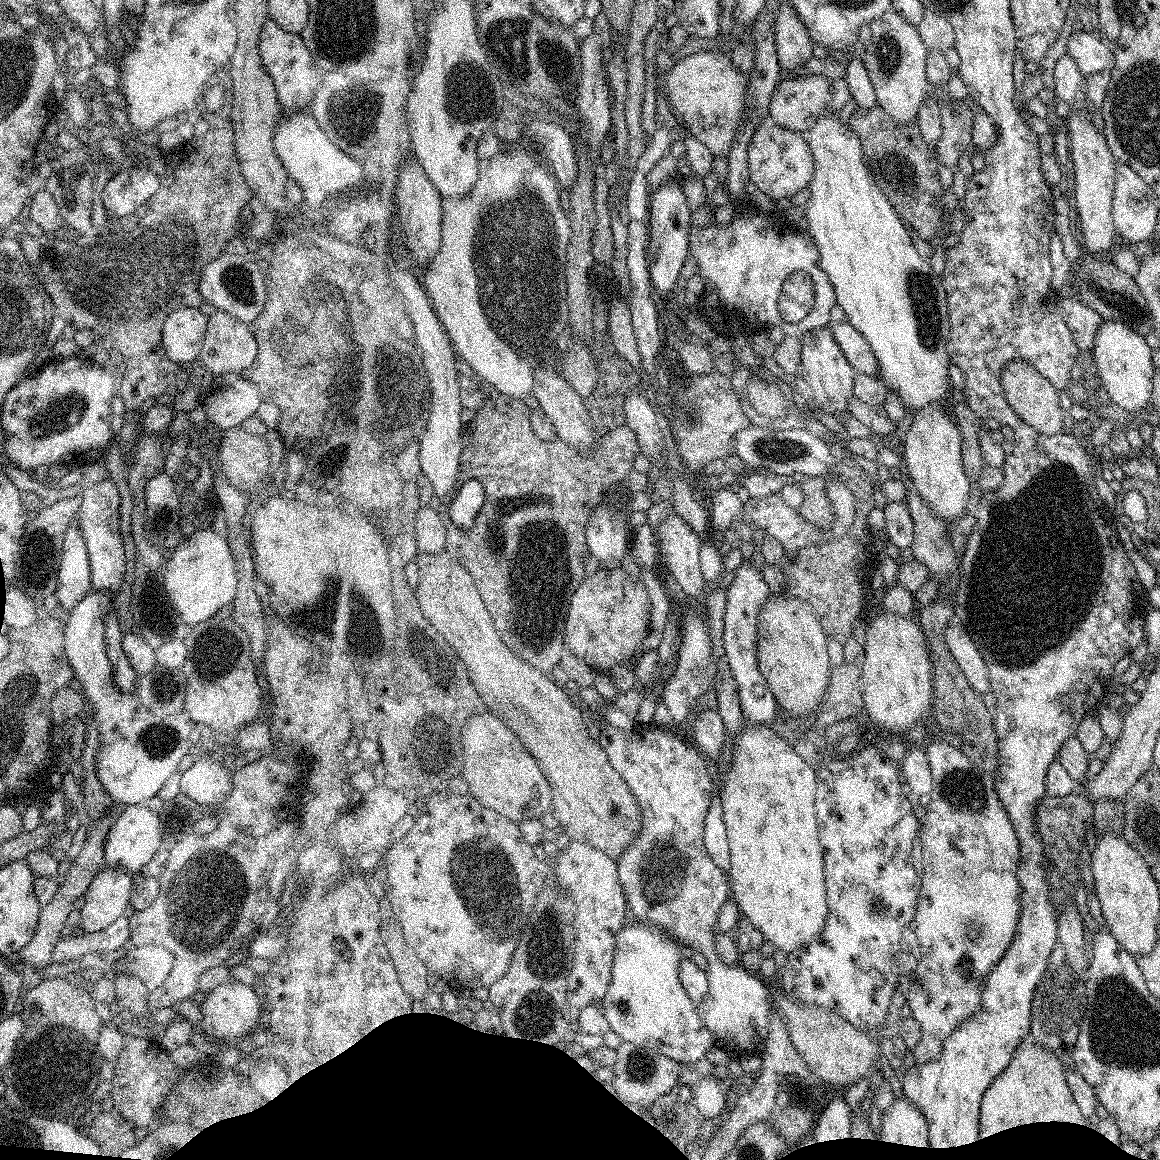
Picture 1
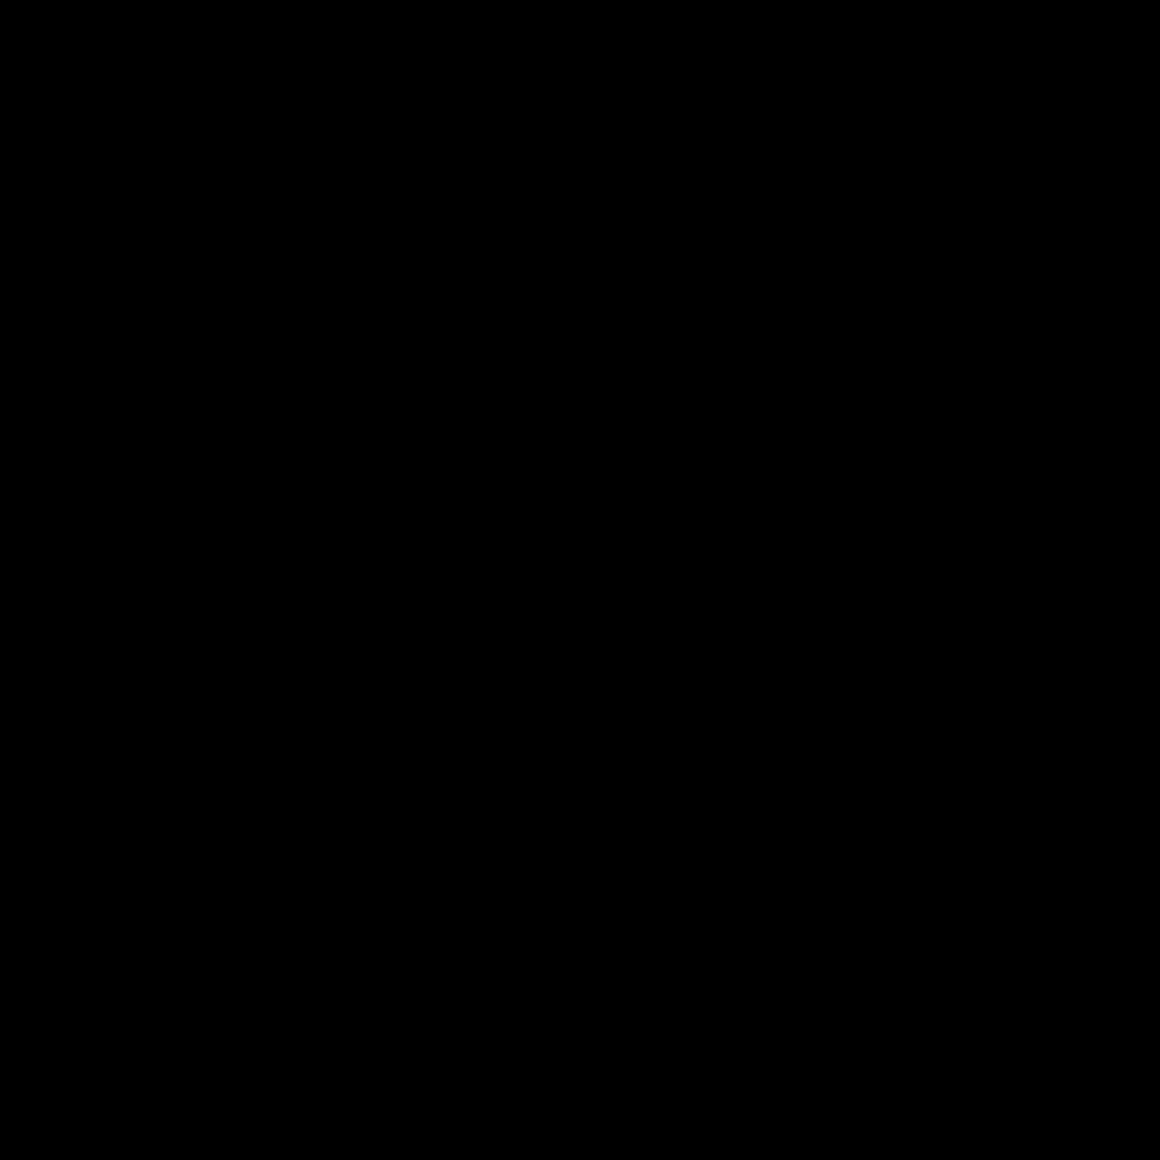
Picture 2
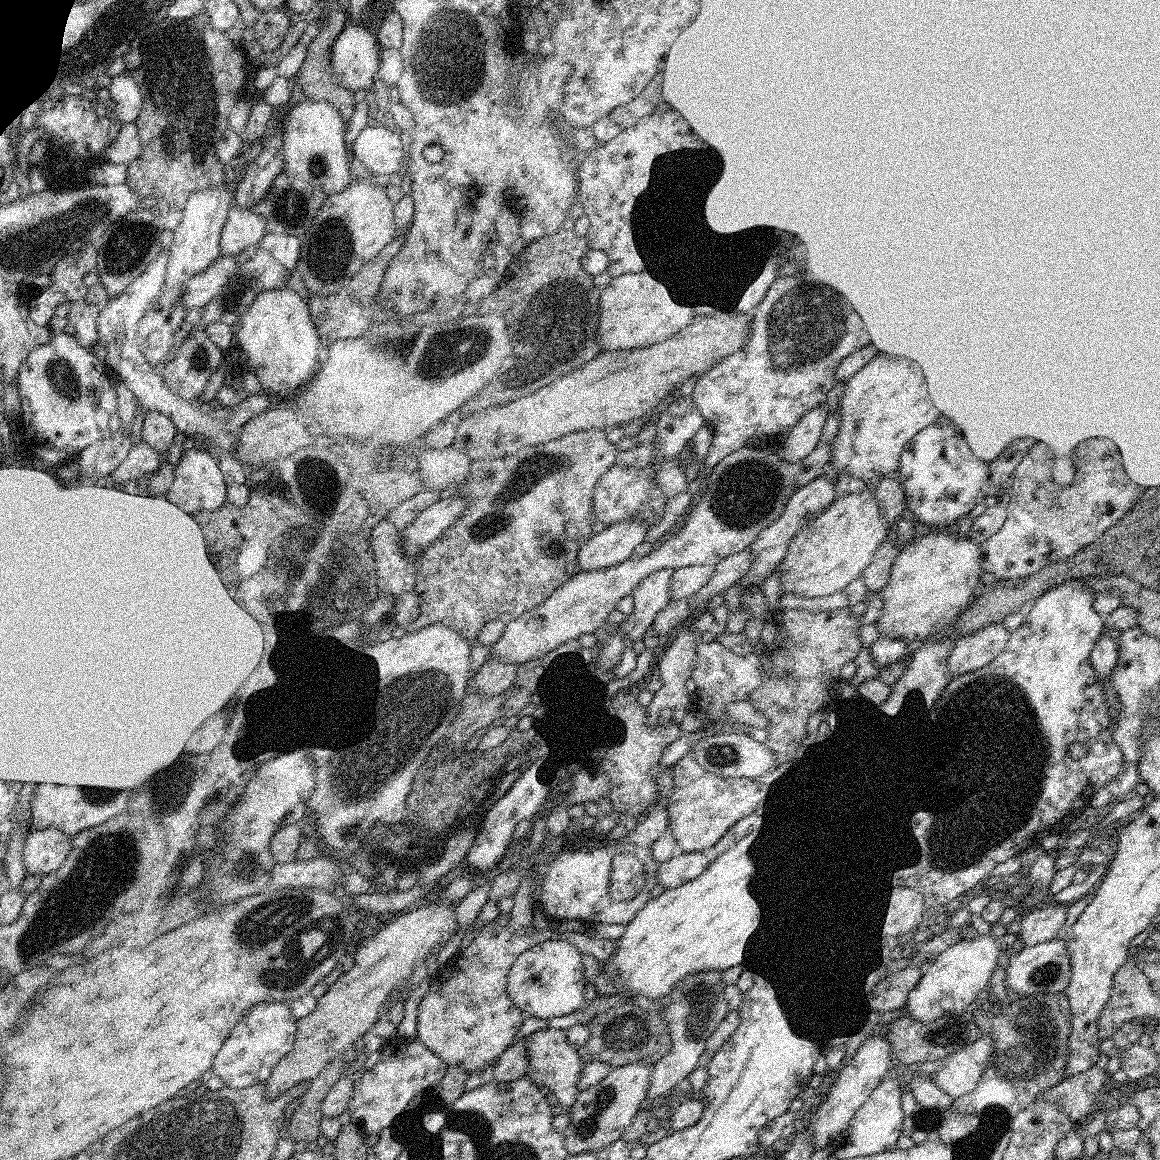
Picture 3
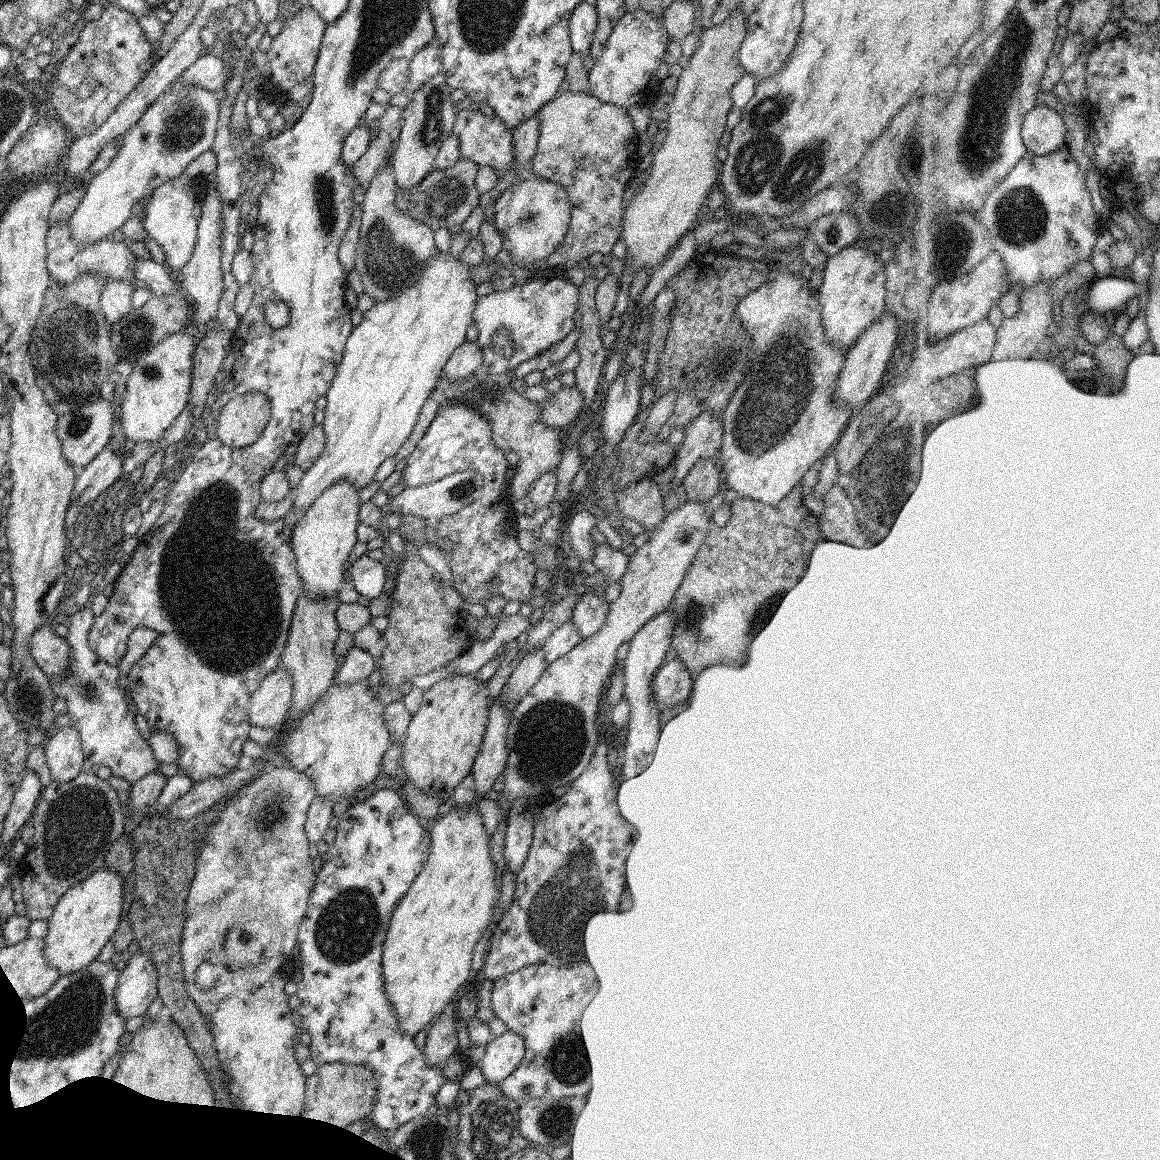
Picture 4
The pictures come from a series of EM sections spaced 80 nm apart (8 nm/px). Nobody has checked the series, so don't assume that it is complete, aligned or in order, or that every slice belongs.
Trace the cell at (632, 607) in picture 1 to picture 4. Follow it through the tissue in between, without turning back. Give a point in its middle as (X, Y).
(673, 684)

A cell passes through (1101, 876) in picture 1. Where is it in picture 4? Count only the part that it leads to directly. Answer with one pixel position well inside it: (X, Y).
(85, 920)

